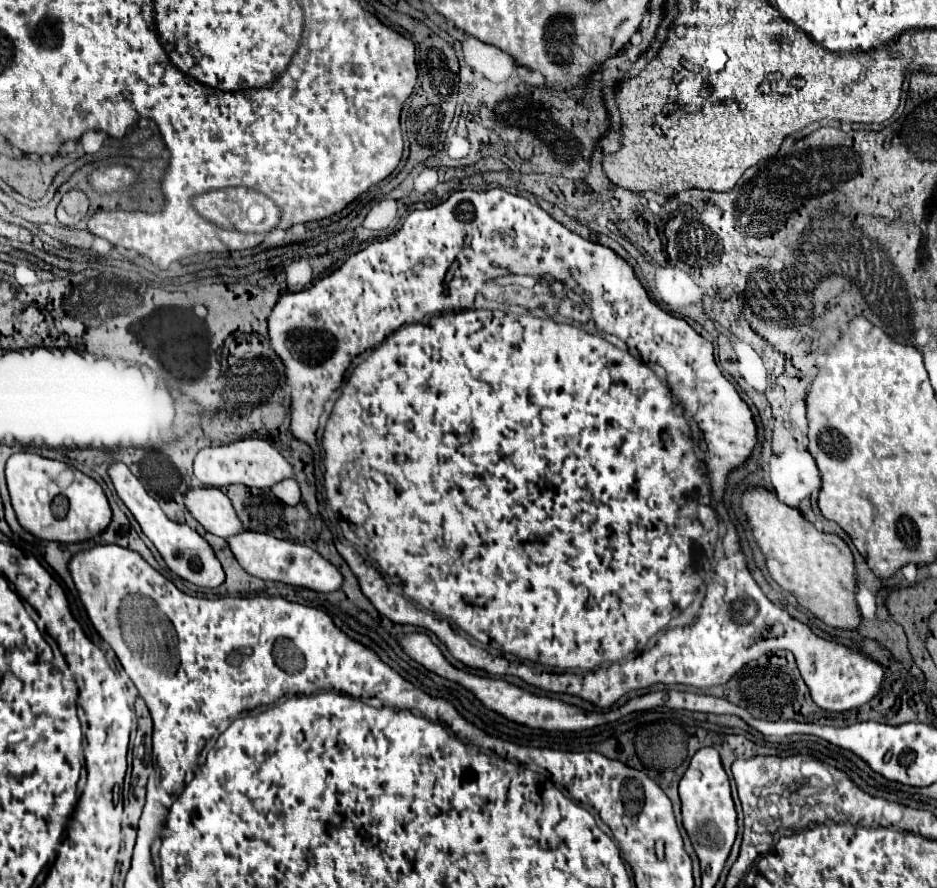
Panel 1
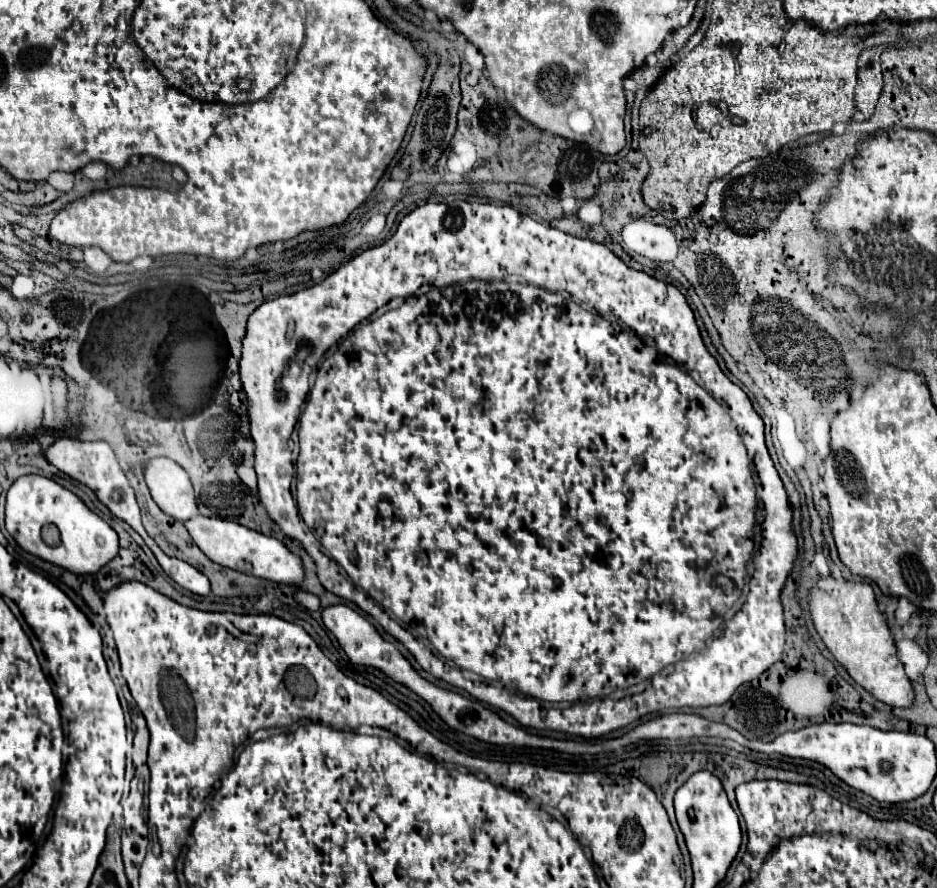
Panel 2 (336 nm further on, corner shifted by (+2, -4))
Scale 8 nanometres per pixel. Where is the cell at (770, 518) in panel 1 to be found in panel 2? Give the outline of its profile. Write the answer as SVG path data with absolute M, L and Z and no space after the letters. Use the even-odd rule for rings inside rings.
M821 577L811 591L811 615L817 633L825 641L833 657L847 669L851 679L869 691L877 701L891 707L911 707L915 693L903 663L897 657L895 639L883 613L877 607L873 589L869 583L835 581L833 577Z

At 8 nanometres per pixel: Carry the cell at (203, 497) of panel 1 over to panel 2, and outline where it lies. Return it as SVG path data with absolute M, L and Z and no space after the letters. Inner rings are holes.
M167 457L149 459L143 465L145 483L159 509L179 521L199 515L191 481L183 467Z

